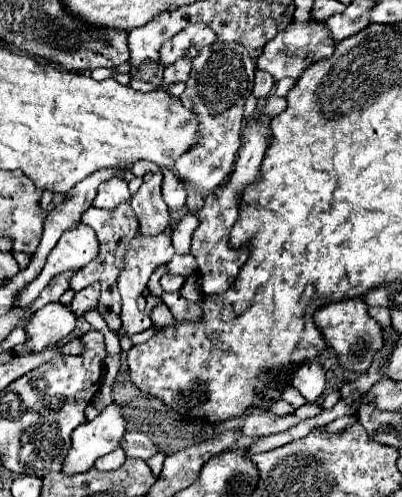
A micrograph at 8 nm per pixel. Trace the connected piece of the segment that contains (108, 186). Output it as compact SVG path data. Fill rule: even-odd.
M110 178L98 186L98 194L94 198L96 208L114 210L114 206L128 202L132 196L128 192L128 182L124 178Z

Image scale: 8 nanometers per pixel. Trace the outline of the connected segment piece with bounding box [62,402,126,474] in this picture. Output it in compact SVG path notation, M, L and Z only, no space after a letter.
M112 402L92 422L84 422L72 434L72 448L68 450L62 472L76 474L94 466L96 458L112 452L120 446L126 434L126 420L122 406Z

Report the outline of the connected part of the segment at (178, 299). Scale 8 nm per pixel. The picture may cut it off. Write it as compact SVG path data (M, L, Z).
M164 294L162 302L172 310L174 318L180 322L200 322L202 320L202 302L190 302L180 294Z

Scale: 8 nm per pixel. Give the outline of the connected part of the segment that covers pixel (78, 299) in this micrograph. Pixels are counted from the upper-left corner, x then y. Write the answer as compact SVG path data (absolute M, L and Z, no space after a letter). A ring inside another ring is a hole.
M94 282L94 286L86 286L84 290L76 292L76 296L74 296L70 306L76 312L76 316L82 316L86 310L96 308L98 298L100 298L100 286L98 286L98 282Z

